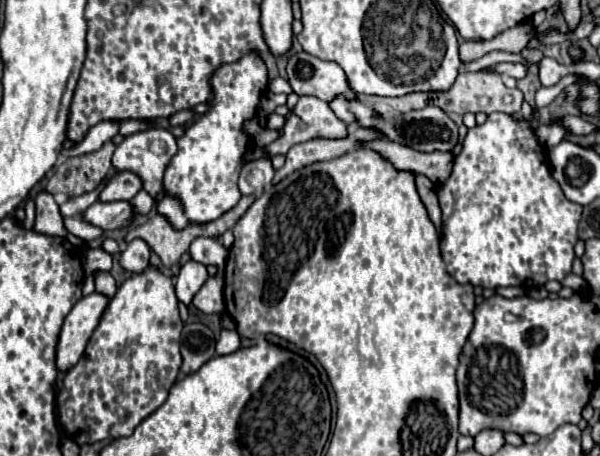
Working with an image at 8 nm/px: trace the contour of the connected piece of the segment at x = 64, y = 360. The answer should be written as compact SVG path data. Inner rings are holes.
M96 291L92 295L82 297L72 307L68 317L64 319L56 349L56 365L60 371L66 371L78 363L86 349L86 343L90 341L90 335L100 323L106 303L110 303L110 299Z

